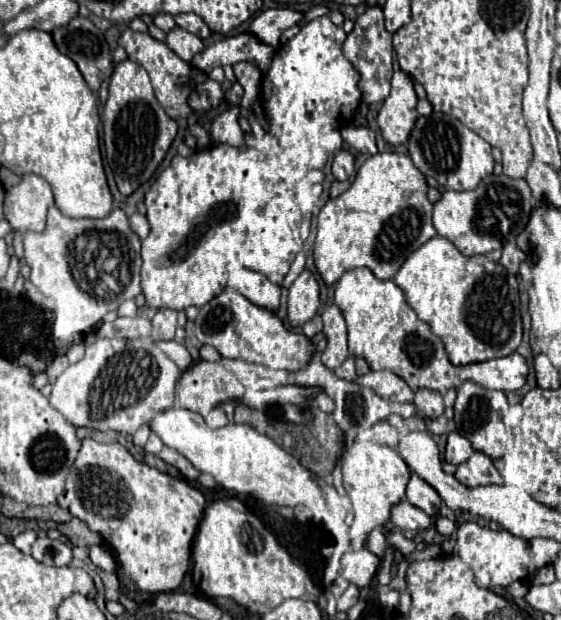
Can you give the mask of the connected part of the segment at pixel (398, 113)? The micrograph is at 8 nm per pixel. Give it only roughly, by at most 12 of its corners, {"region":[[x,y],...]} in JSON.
{"region":[[411,76],[391,80],[377,116],[389,144],[403,144],[419,116]]}

